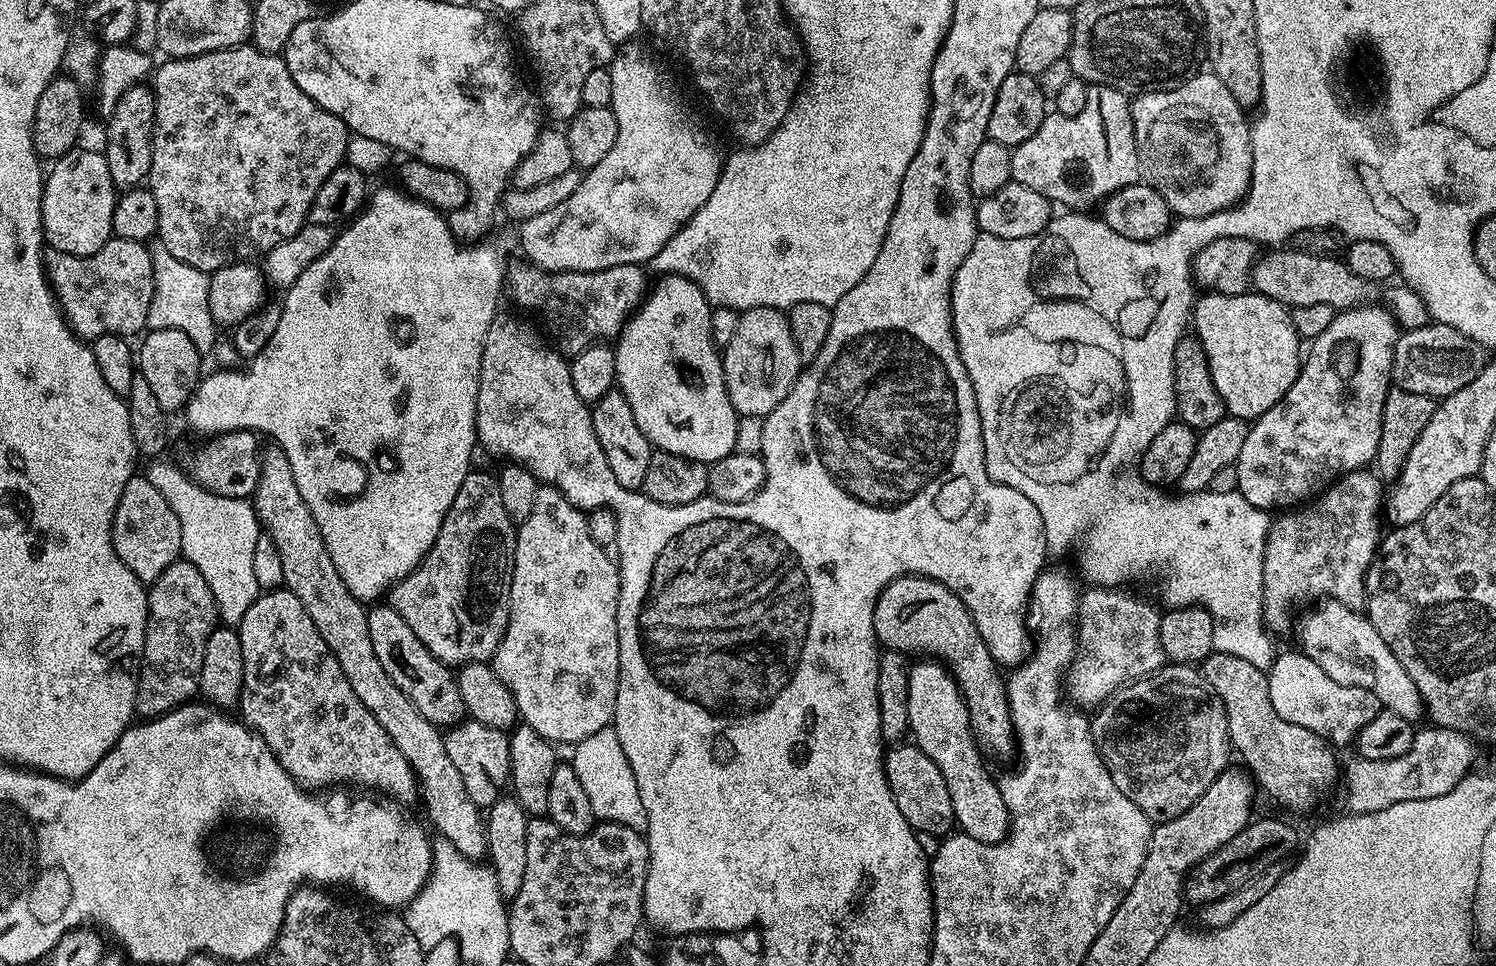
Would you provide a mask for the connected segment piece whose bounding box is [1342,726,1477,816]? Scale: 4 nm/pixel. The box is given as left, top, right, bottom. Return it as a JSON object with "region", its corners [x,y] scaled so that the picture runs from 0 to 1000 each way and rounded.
{"region":[[[954,753],[945,761],[943,776],[940,776],[940,781],[934,781],[934,785],[904,785],[899,795],[898,792],[898,832],[902,842],[910,845],[914,841],[926,839],[926,834],[934,834],[934,830],[969,822],[969,818],[972,818],[972,814],[985,798],[987,771],[984,763],[969,754]]]}

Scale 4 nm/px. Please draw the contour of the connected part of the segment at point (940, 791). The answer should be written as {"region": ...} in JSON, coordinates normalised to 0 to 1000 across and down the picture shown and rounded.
{"region":[[[602,768],[594,773],[591,784],[591,800],[595,822],[598,830],[600,830],[600,839],[603,839],[603,847],[606,847],[613,863],[631,867],[637,860],[639,844],[638,834],[635,834],[635,818],[632,818],[630,797],[627,797],[627,793],[624,793],[624,789],[622,789],[622,785],[619,785],[619,781],[612,769]]]}

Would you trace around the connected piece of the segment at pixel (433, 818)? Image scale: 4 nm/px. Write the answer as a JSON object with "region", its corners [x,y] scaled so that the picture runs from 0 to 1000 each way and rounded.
{"region":[[[184,462],[176,465],[170,525],[176,550],[186,569],[190,595],[189,608],[195,613],[202,627],[205,627],[205,636],[207,636],[207,644],[213,648],[215,665],[218,665],[223,681],[226,681],[226,689],[229,689],[229,698],[231,698],[234,714],[239,718],[242,731],[250,739],[255,756],[258,756],[263,772],[266,772],[269,785],[274,789],[278,802],[280,827],[283,827],[283,836],[286,840],[285,852],[289,852],[294,860],[293,864],[300,870],[313,890],[323,891],[326,881],[324,850],[322,837],[314,830],[314,822],[311,822],[311,813],[306,802],[303,789],[301,789],[301,781],[298,781],[295,755],[282,743],[274,723],[271,723],[271,718],[269,718],[269,714],[261,706],[261,698],[255,694],[255,685],[253,685],[253,677],[250,677],[250,668],[247,665],[244,626],[237,619],[234,611],[231,611],[231,602],[229,602],[226,586],[223,586],[223,578],[221,578],[221,569],[218,569],[215,549],[213,549],[213,540],[210,540],[207,524],[205,524],[202,511],[199,511],[194,478],[191,470]]]}

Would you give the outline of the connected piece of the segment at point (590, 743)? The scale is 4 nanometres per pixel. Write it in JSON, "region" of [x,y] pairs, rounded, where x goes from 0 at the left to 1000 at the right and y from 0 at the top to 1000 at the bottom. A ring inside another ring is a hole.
{"region":[[[407,752],[400,756],[400,760],[394,760],[394,764],[384,771],[382,778],[382,796],[392,817],[399,850],[421,855],[425,861],[432,862],[432,834],[429,834],[426,810],[424,810],[424,797],[421,797],[421,789],[418,789],[418,780],[416,776],[416,768],[413,768],[412,755]]]}

